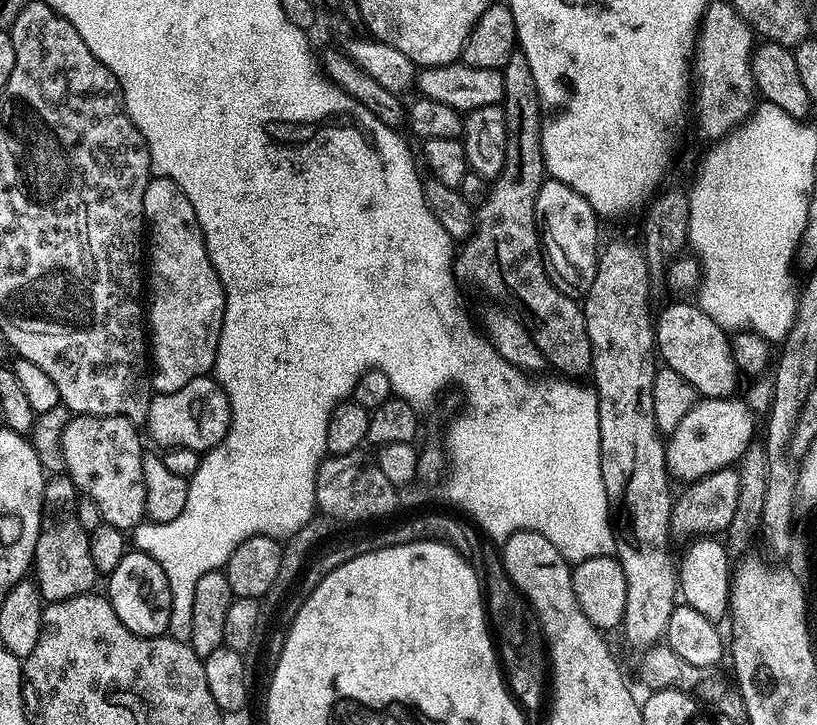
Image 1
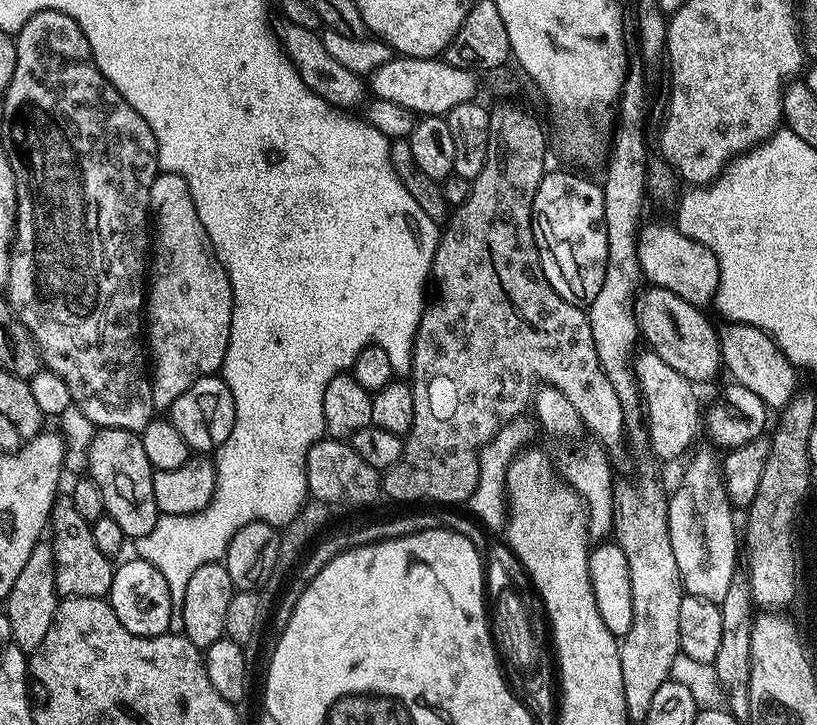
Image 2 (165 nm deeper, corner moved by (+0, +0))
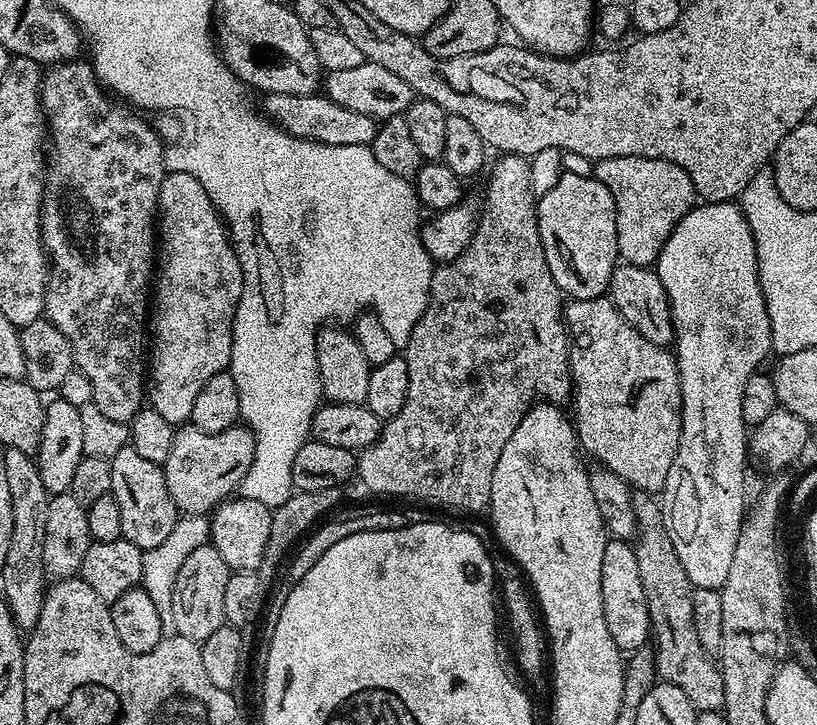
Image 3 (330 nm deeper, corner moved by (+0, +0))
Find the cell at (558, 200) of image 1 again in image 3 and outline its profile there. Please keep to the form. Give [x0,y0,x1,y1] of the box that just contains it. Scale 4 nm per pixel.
[536,172,618,300]

